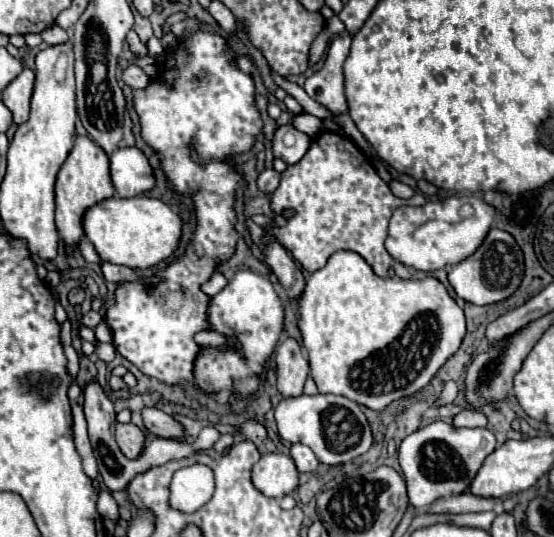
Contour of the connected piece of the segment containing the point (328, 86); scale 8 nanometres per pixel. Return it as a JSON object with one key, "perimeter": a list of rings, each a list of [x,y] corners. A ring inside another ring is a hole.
{"perimeter":[[[338,36],[336,40],[332,40],[322,70],[314,72],[304,84],[308,96],[336,116],[348,112],[342,74],[342,64],[348,52],[350,52],[350,36]]]}

